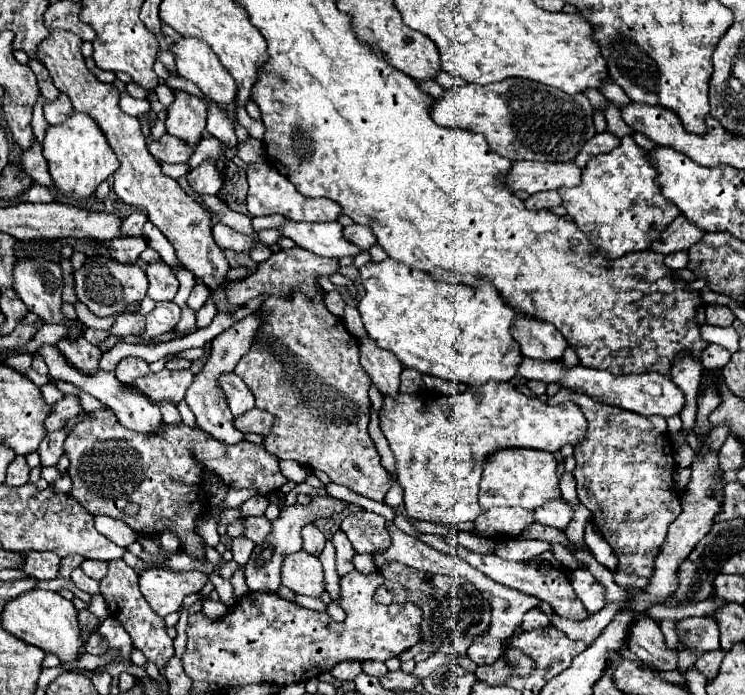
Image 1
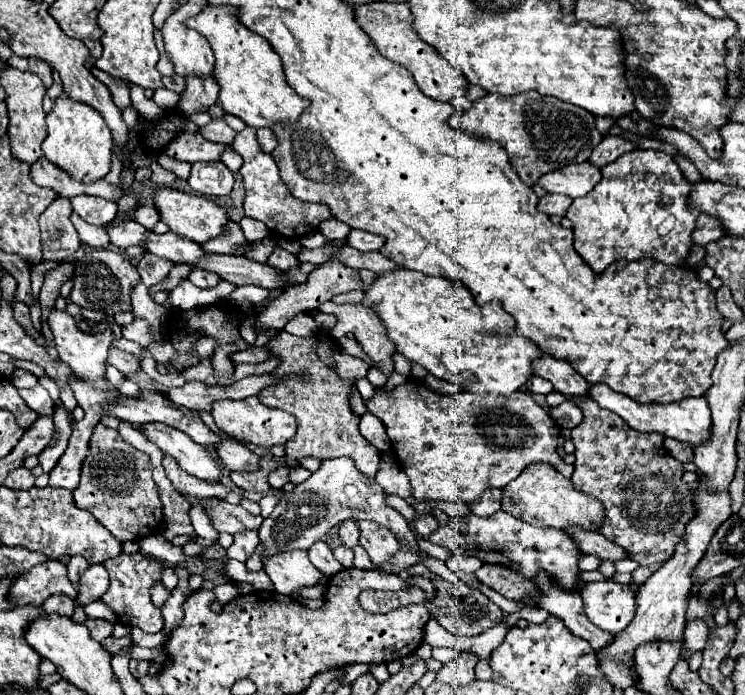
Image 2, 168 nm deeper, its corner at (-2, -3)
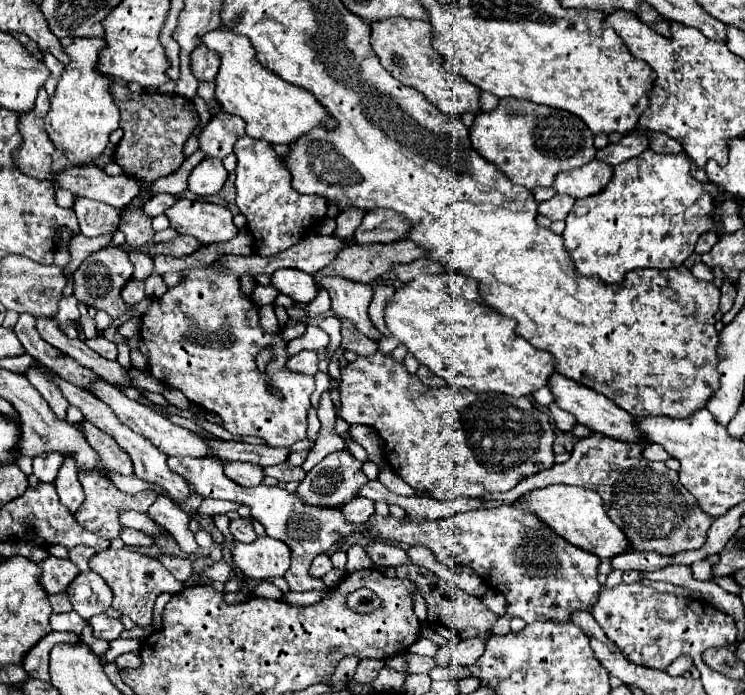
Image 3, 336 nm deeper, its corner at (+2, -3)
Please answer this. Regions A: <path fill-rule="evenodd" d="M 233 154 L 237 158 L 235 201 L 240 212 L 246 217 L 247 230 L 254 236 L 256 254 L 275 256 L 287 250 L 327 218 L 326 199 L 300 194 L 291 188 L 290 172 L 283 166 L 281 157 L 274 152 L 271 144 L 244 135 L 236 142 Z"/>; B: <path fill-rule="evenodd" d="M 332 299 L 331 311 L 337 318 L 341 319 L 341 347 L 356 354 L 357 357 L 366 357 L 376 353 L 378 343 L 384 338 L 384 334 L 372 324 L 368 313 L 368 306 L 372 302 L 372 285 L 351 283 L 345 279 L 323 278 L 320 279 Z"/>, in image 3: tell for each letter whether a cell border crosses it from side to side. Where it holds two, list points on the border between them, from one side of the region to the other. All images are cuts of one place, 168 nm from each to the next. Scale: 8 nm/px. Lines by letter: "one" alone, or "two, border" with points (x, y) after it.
A: one
B: two, border (341, 319), (347, 319), (360, 332), (377, 343)

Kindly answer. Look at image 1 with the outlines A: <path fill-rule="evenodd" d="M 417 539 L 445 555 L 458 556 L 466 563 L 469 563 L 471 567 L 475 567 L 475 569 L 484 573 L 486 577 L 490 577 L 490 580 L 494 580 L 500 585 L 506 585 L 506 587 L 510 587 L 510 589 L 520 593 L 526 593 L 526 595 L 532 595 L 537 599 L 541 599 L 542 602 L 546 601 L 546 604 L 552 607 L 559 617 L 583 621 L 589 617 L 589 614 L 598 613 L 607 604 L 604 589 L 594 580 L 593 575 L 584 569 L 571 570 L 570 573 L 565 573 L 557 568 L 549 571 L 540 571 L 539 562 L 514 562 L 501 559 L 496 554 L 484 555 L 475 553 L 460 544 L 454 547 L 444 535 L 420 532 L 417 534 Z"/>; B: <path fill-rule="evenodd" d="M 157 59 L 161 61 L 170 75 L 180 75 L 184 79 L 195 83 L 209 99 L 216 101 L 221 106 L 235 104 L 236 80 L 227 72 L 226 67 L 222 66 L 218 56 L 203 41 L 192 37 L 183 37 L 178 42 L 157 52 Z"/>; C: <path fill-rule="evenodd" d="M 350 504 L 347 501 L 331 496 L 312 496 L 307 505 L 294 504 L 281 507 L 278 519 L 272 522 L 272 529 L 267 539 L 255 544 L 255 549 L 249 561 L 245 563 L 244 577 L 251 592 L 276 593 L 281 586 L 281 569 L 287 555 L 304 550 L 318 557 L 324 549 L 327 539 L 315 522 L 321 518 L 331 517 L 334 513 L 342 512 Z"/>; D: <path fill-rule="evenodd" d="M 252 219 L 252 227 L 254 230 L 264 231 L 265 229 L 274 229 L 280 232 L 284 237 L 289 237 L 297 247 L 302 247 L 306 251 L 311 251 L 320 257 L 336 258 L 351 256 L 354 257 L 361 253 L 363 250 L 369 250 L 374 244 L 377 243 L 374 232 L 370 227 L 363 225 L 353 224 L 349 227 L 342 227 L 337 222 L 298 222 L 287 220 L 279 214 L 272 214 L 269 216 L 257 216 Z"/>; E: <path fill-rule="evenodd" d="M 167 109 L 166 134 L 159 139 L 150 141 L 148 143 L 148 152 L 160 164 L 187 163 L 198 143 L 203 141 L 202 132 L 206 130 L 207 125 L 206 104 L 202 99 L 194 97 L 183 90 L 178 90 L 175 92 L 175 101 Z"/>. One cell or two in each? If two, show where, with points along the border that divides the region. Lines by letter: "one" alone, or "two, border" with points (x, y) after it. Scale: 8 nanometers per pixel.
A: two, border (568, 573), (571, 587), (577, 599), (589, 613)
B: two, border (171, 45), (175, 69), (179, 74)
C: two, border (314, 524), (306, 523), (300, 530), (303, 549)
D: two, border (343, 227), (342, 235), (348, 241), (363, 249)
E: two, border (166, 133), (177, 136), (194, 148)

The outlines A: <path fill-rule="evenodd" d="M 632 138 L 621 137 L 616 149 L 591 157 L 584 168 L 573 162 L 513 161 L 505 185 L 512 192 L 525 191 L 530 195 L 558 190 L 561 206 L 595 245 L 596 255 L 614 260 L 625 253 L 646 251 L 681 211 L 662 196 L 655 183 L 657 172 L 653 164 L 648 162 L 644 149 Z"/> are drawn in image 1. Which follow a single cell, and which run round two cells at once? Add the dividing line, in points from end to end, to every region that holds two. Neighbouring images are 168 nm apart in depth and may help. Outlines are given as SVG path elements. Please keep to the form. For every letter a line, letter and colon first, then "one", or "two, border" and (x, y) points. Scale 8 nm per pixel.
A: two, border (582, 168), (577, 184), (561, 187), (558, 190)

